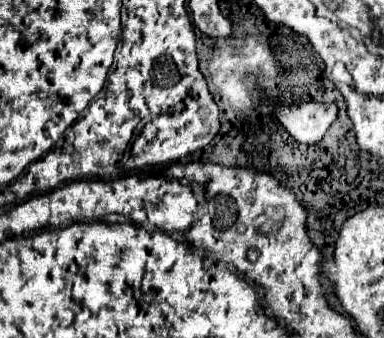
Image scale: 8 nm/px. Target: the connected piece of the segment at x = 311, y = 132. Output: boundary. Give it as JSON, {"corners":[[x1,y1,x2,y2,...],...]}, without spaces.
{"corners":[[306,102,302,106,276,106,278,122,288,128,290,136,302,144,316,144,322,140,324,132,336,120,336,106,334,104,316,104]]}

